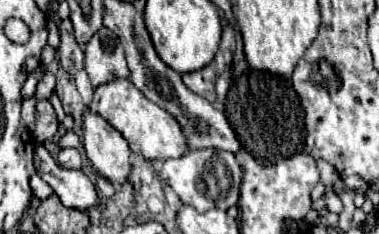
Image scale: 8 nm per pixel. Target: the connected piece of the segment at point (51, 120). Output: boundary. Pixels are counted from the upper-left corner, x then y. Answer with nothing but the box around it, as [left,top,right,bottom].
[33,101,59,141]

